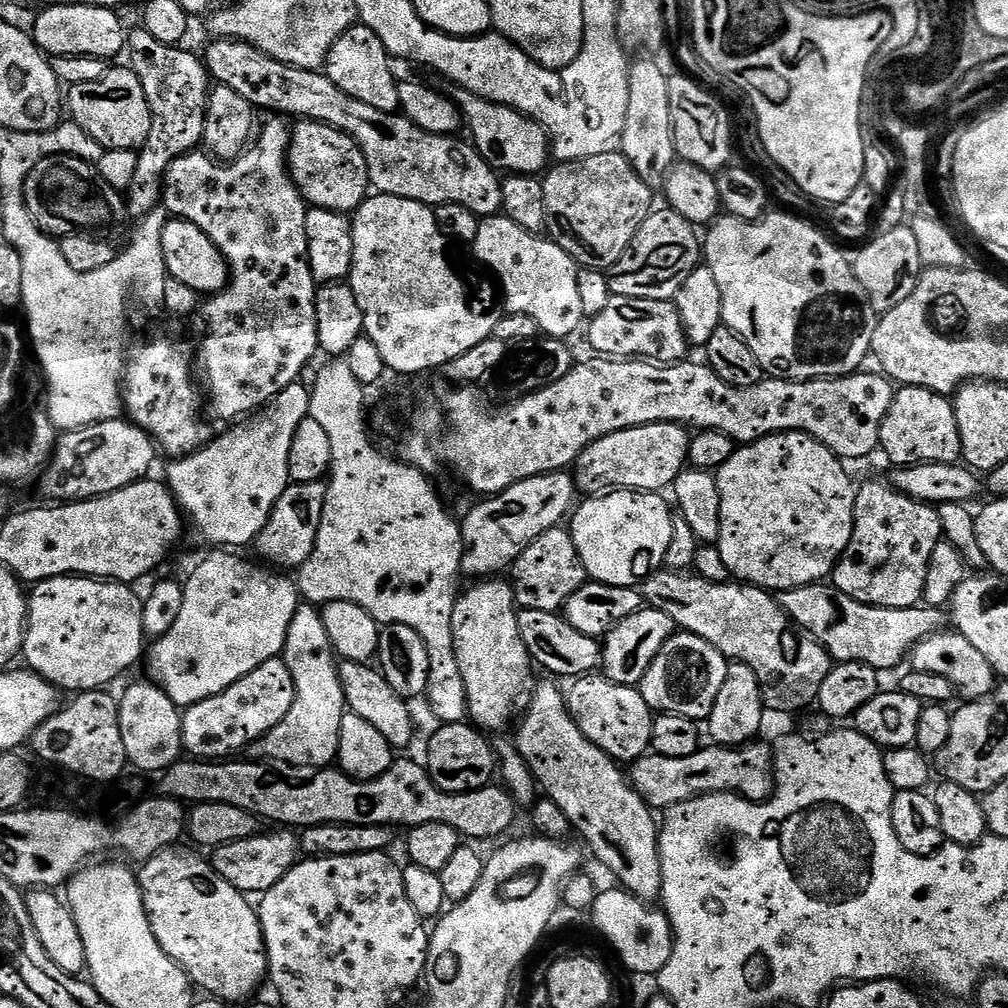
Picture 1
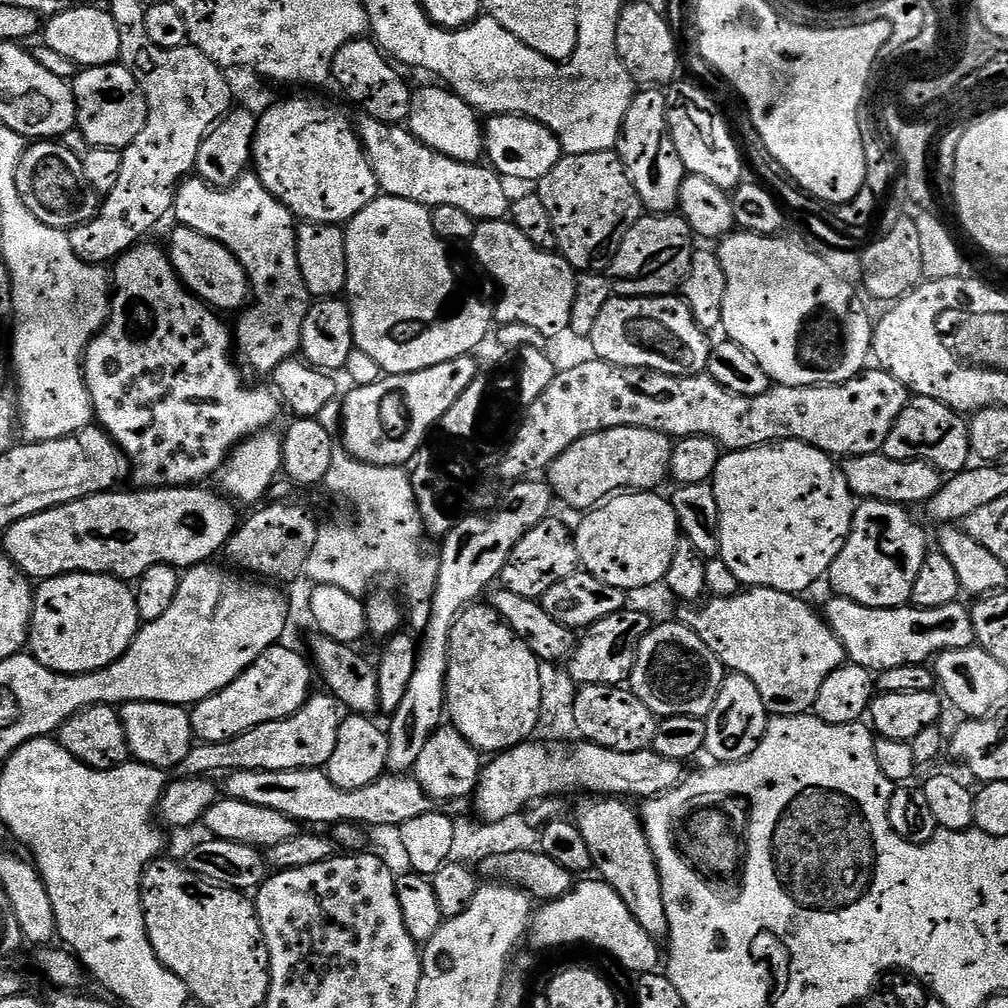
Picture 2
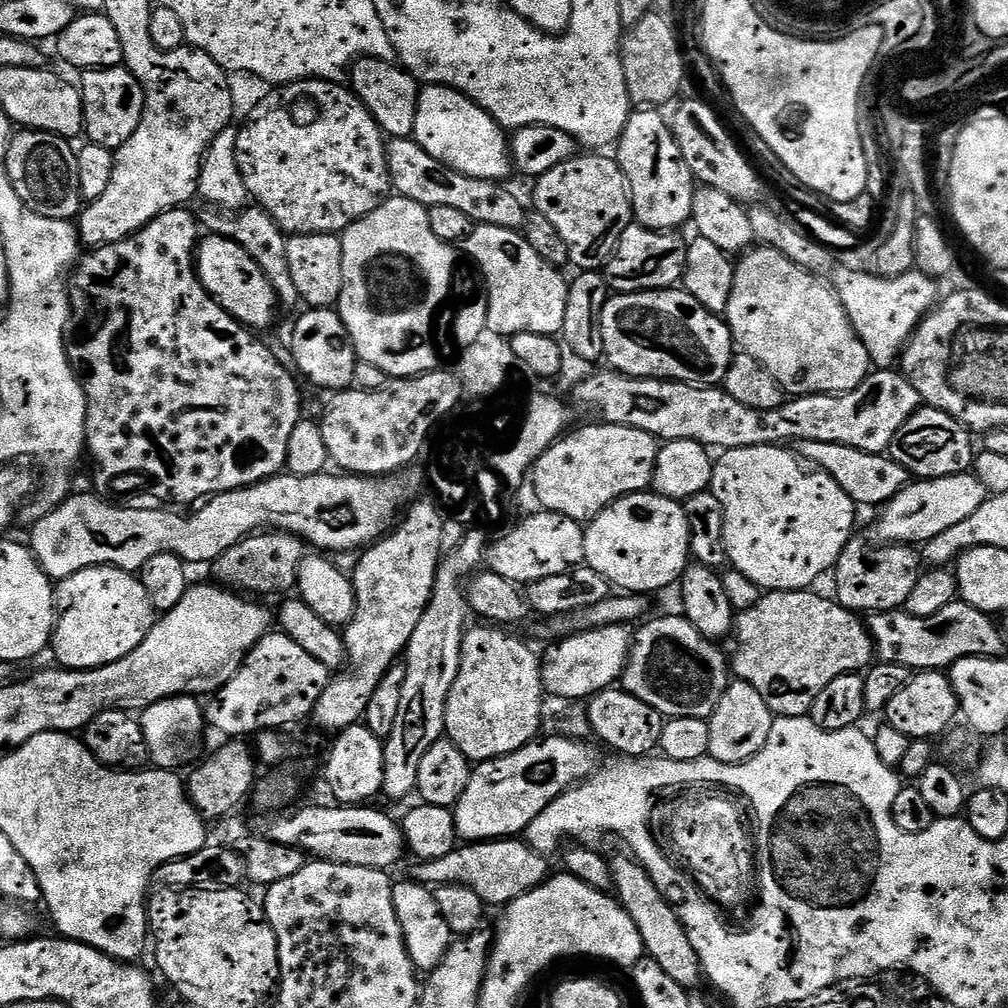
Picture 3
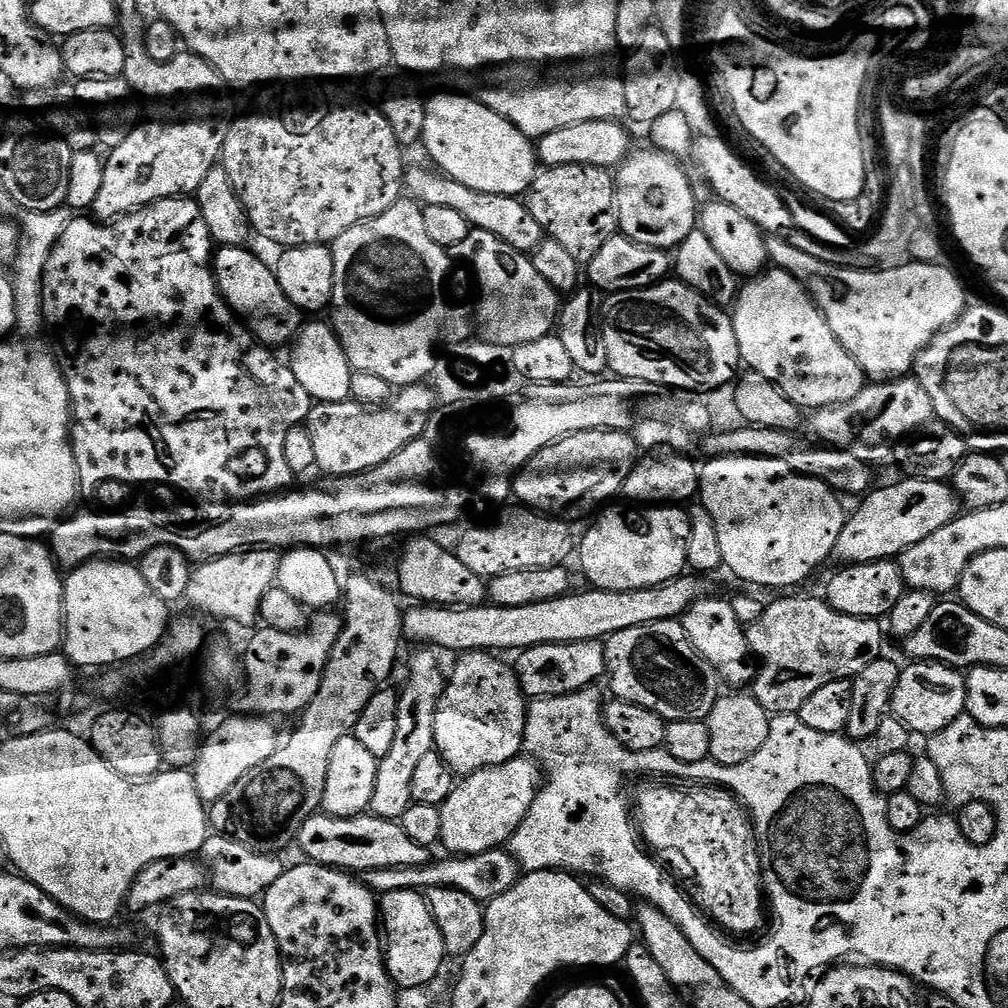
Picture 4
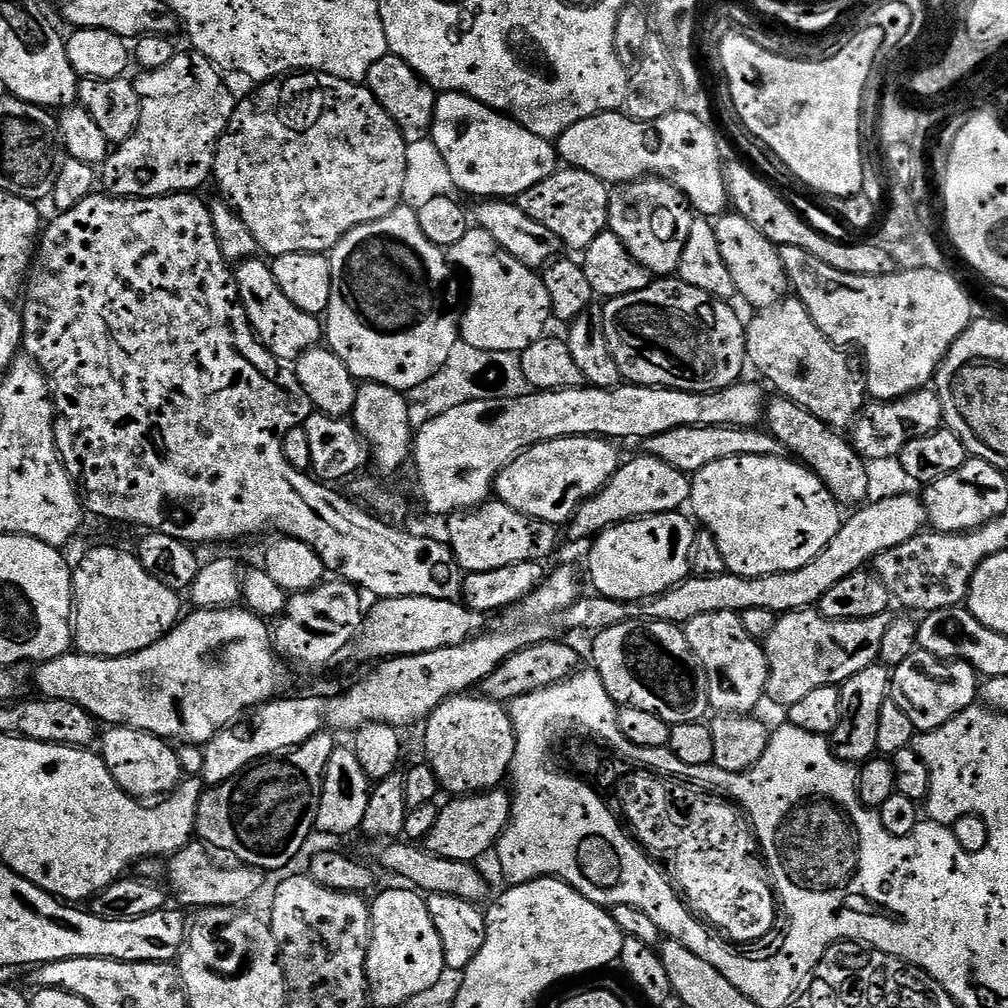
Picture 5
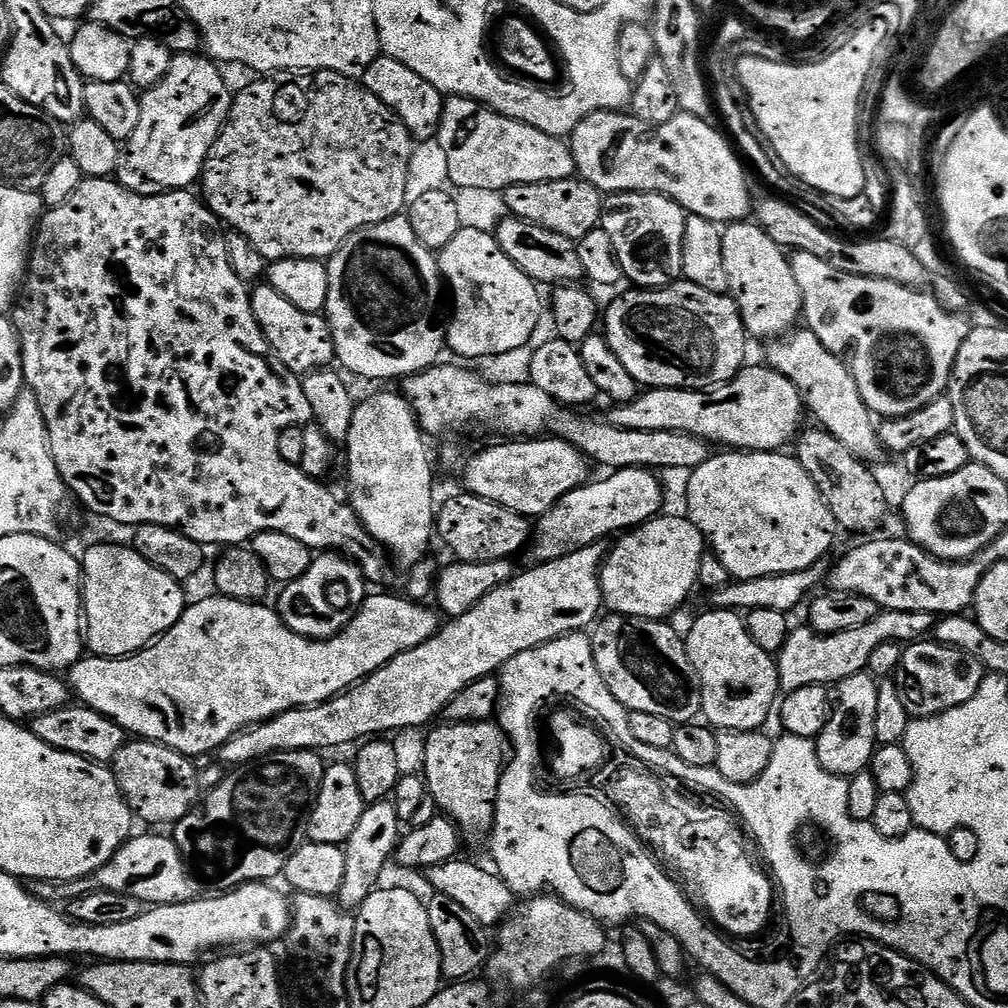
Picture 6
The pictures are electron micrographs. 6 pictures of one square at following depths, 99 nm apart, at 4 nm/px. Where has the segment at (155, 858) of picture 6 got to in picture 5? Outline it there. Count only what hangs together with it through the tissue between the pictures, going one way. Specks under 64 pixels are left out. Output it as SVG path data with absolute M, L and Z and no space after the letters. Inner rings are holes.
M189 842L184 848L174 853L167 861L168 880L174 900L177 900L185 909L199 910L201 908L239 908L248 906L252 899L264 888L265 873L258 868L247 866L232 866L236 868L223 868L212 861L213 853L203 842Z

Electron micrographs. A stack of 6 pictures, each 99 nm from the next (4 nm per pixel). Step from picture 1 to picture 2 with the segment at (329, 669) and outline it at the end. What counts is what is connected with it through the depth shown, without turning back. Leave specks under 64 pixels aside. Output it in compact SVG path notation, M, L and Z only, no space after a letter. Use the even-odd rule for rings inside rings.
M316 694L309 697L307 704L301 707L290 719L274 723L263 723L262 726L256 726L253 730L248 730L246 734L226 738L222 743L195 745L188 756L172 770L173 779L199 779L212 774L208 772L218 772L220 770L226 770L225 772L277 772L278 770L325 767L333 756L342 712L339 701L334 696L330 694L323 695Z

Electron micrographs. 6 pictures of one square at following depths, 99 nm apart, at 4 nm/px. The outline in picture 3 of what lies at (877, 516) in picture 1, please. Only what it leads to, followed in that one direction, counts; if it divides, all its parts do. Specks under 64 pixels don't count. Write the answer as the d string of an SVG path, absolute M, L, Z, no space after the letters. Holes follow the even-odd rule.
M859 538L848 541L842 554L836 560L834 599L843 608L857 614L895 612L903 609L906 598L910 598L910 590L914 590L914 586L922 574L921 557L918 555L917 549L912 546L883 542L872 544L863 544Z

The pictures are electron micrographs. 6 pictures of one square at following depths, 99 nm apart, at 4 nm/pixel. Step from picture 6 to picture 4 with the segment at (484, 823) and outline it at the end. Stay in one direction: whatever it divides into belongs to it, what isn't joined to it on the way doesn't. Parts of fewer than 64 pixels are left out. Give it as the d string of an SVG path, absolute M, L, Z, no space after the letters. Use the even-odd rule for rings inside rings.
M466 652L457 660L460 661L457 662L456 669L454 669L453 672L450 672L450 675L447 677L444 685L444 693L438 702L438 710L436 711L436 717L434 718L434 748L435 751L439 752L440 757L442 757L452 768L453 773L465 777L469 776L471 772L477 772L483 768L505 764L521 755L524 747L524 735L526 734L526 718L528 717L529 701L526 699L524 691L520 689L520 677L516 675L515 667L508 665L507 668L507 666L500 661L503 659L501 659L499 655L491 652Z

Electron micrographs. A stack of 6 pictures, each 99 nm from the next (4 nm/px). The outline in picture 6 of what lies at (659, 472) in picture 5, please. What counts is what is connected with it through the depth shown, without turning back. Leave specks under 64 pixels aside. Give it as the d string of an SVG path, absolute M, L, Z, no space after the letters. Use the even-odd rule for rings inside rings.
M617 468L605 476L608 476L605 480L593 479L581 484L563 496L549 512L538 517L530 537L530 552L532 548L536 564L549 564L558 558L578 554L578 550L586 550L586 546L607 541L607 536L623 534L661 515L663 486L655 471Z

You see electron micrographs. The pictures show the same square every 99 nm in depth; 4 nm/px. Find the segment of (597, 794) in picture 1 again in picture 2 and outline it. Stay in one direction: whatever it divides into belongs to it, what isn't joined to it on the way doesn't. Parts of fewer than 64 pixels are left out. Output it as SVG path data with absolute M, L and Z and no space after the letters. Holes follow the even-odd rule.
M584 798L576 808L574 819L590 846L592 863L599 879L603 880L626 902L626 908L646 930L657 938L667 937L666 902L662 902L662 882L654 854L648 845L641 813L631 808L631 803L620 798Z

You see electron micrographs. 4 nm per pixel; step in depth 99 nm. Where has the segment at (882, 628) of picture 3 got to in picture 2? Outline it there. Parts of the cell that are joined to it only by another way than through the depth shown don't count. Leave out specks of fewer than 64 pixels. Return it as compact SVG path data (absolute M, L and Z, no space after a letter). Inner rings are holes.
M836 596L822 608L822 615L842 642L847 659L879 674L907 664L927 665L941 652L973 647L976 635L972 614L962 605L957 602L937 608L871 608L845 596Z

